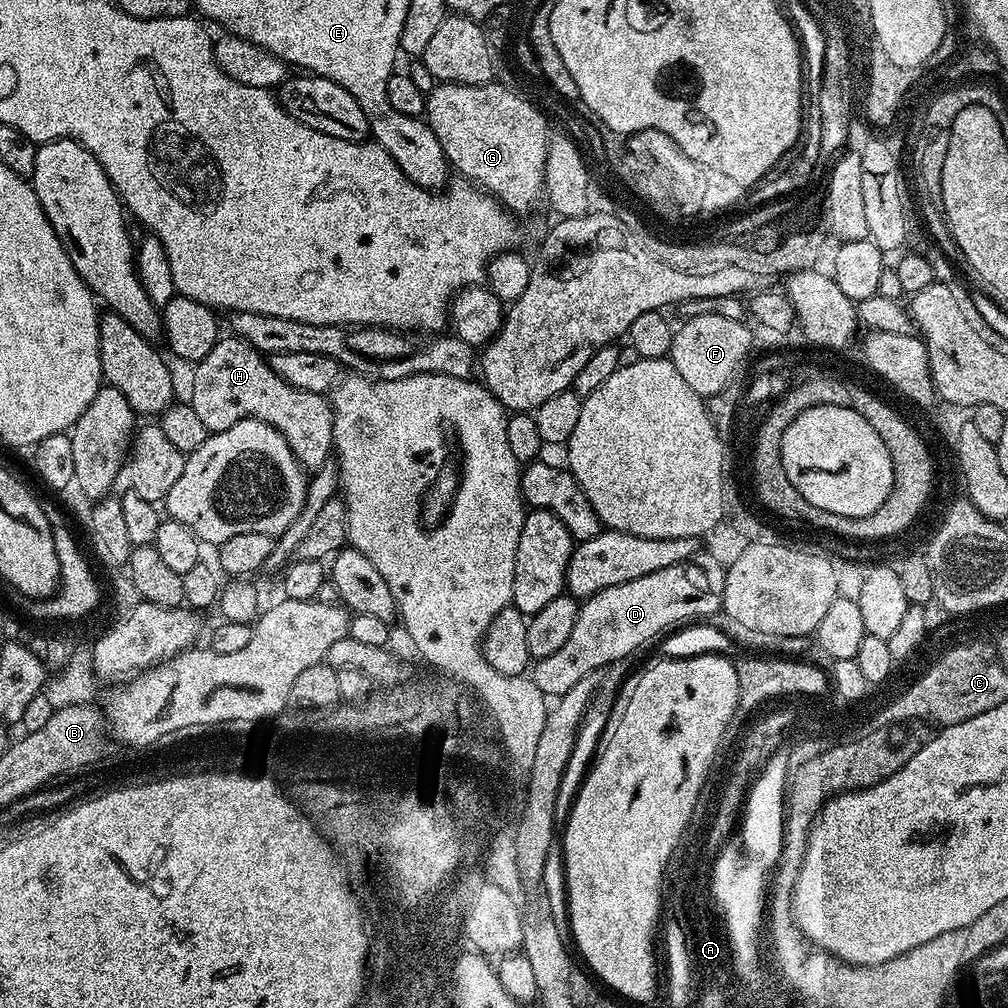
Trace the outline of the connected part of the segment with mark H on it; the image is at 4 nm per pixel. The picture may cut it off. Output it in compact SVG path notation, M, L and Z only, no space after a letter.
M235 334L221 335L216 341L214 350L210 350L210 354L206 354L206 358L195 361L193 368L196 369L192 372L190 403L192 409L198 413L202 426L206 426L208 433L230 430L230 426L234 426L239 420L266 422L270 426L274 426L274 430L278 430L278 434L282 434L282 438L286 438L294 458L298 458L298 462L308 474L316 473L322 464L333 455L334 418L329 397L327 395L319 396L306 390L298 390L294 386L290 386L290 382L278 378L278 374L274 374L274 370L268 365L264 353L254 346L250 346L239 336Z

